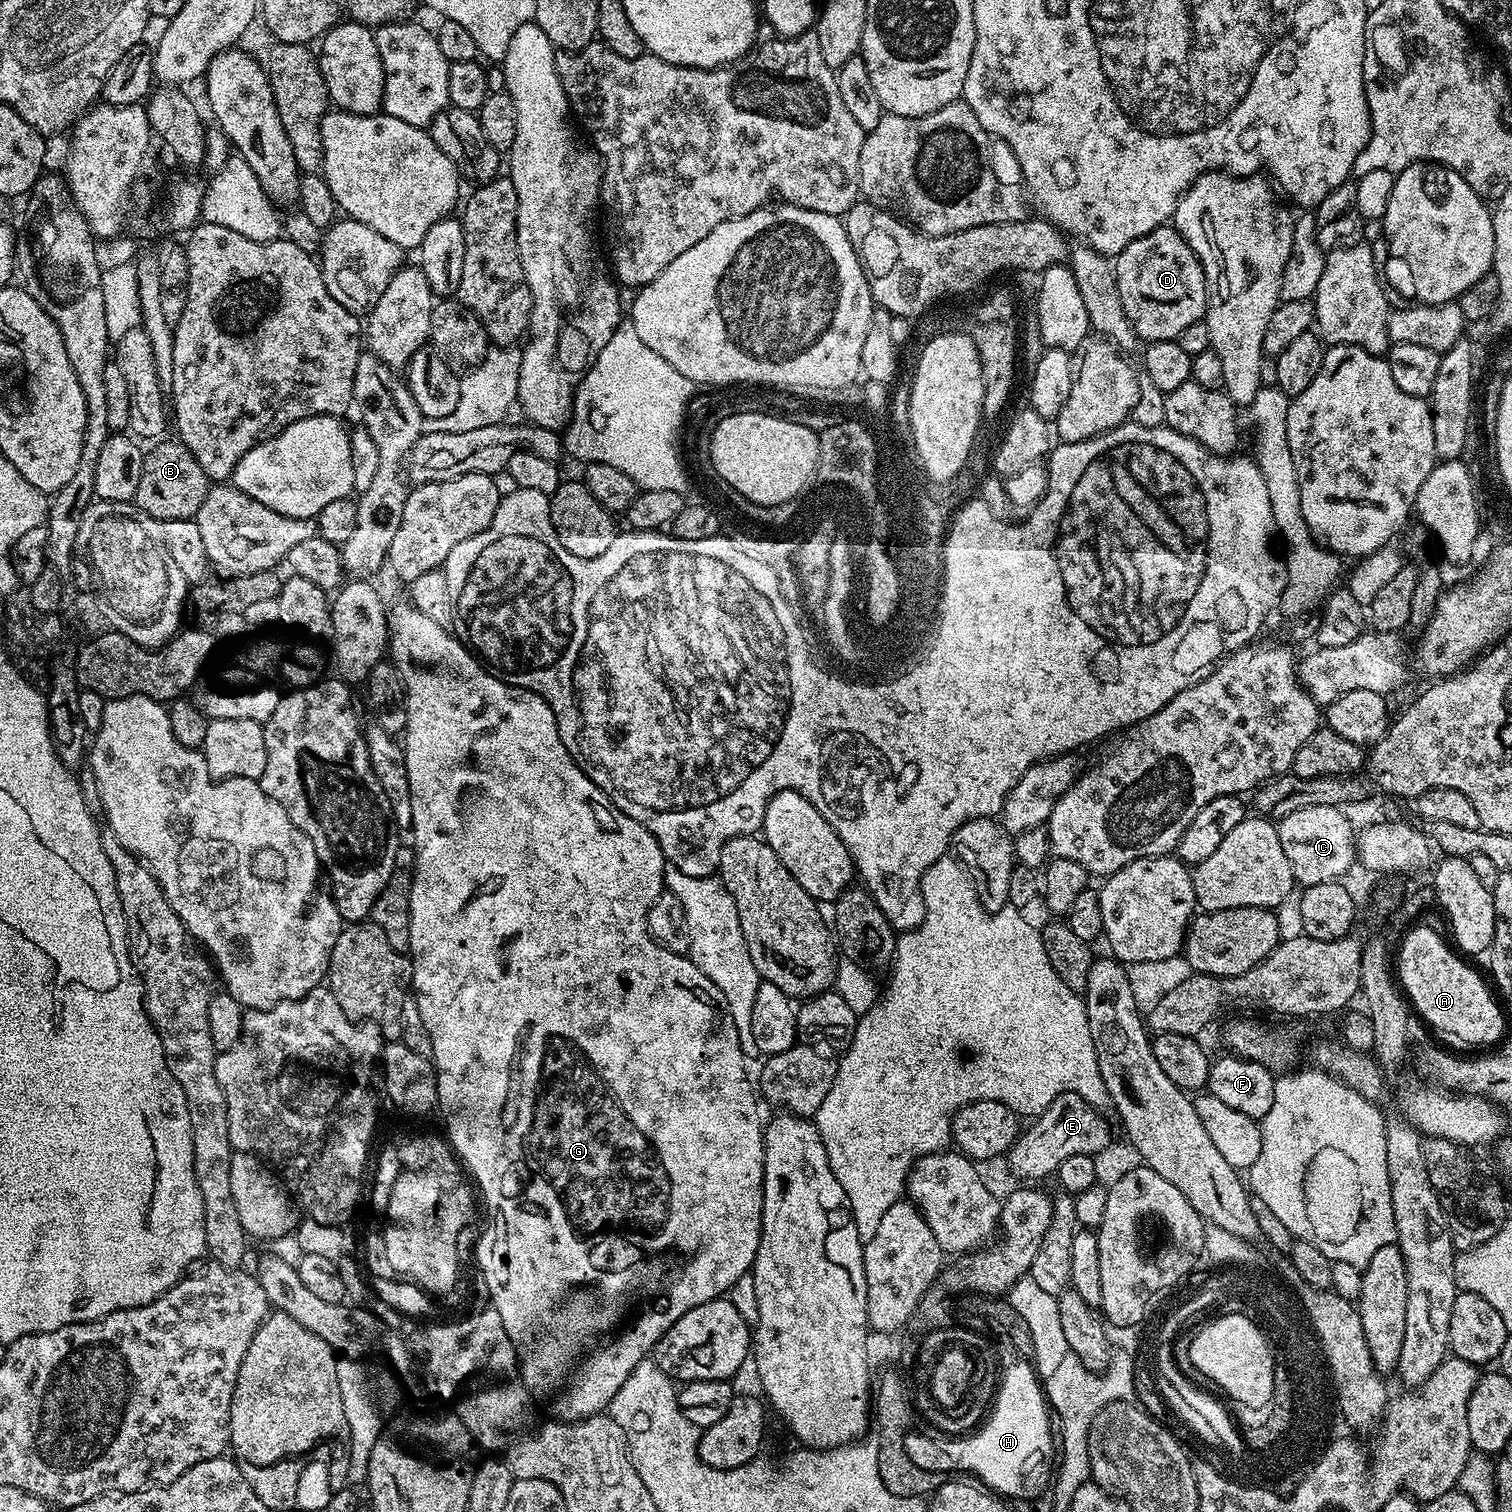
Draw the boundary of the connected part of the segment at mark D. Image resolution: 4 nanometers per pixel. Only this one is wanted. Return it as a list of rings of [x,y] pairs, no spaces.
[[[1165,226],[1130,242],[1115,257],[1116,281],[1126,318],[1141,341],[1175,340],[1186,326],[1208,315],[1208,279],[1199,258],[1177,232]]]

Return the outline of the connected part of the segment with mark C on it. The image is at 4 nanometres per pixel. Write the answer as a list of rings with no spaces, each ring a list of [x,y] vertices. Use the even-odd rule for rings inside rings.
[[[1306,806],[1286,814],[1276,824],[1282,850],[1290,862],[1292,879],[1297,885],[1309,888],[1322,882],[1339,881],[1351,870],[1356,859],[1356,832],[1343,816],[1343,811],[1334,806]]]

